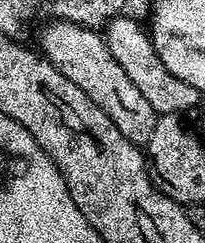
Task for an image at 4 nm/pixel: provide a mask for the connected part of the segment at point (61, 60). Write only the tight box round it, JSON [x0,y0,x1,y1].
[38,20,158,146]

